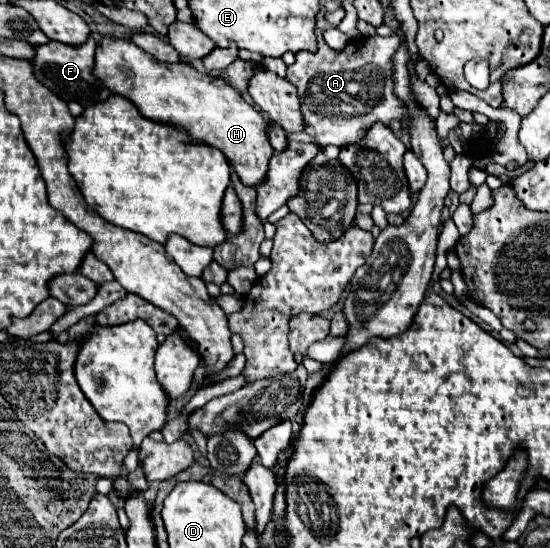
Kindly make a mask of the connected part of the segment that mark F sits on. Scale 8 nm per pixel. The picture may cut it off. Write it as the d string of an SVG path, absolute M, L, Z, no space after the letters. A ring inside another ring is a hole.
M93 36L81 46L69 46L69 44L59 44L59 42L49 42L49 44L37 46L37 56L33 60L35 76L39 78L39 82L43 86L47 86L51 92L55 92L65 102L75 100L83 108L103 102L111 96L111 90L103 82L99 82L99 78L93 74L95 48L97 48L97 42Z

